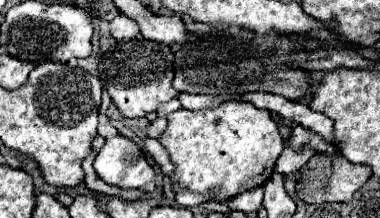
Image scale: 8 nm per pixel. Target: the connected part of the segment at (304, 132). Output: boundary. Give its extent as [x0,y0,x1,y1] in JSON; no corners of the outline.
[286,126,338,154]

